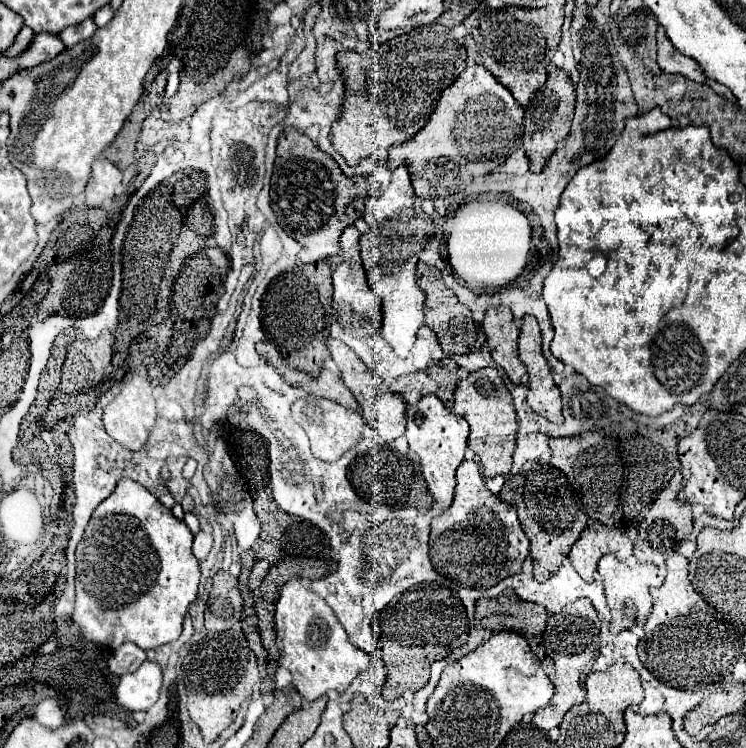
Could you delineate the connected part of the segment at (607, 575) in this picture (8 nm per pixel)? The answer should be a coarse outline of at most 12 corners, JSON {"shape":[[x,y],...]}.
{"shape":[[634,557],[598,569],[618,631],[652,603],[652,563]]}

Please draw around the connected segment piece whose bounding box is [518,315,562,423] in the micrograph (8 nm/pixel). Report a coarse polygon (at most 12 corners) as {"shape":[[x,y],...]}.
{"shape":[[524,317],[518,347],[536,413],[558,423],[560,389],[542,353],[538,321]]}

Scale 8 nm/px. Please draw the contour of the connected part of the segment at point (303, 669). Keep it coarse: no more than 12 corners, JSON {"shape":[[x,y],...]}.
{"shape":[[300,581],[276,603],[278,663],[306,701],[366,669],[332,609]]}

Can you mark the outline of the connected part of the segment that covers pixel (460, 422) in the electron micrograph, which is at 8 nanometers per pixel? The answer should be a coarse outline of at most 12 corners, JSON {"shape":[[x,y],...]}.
{"shape":[[436,395],[406,409],[406,439],[438,511],[454,497],[468,423]]}

